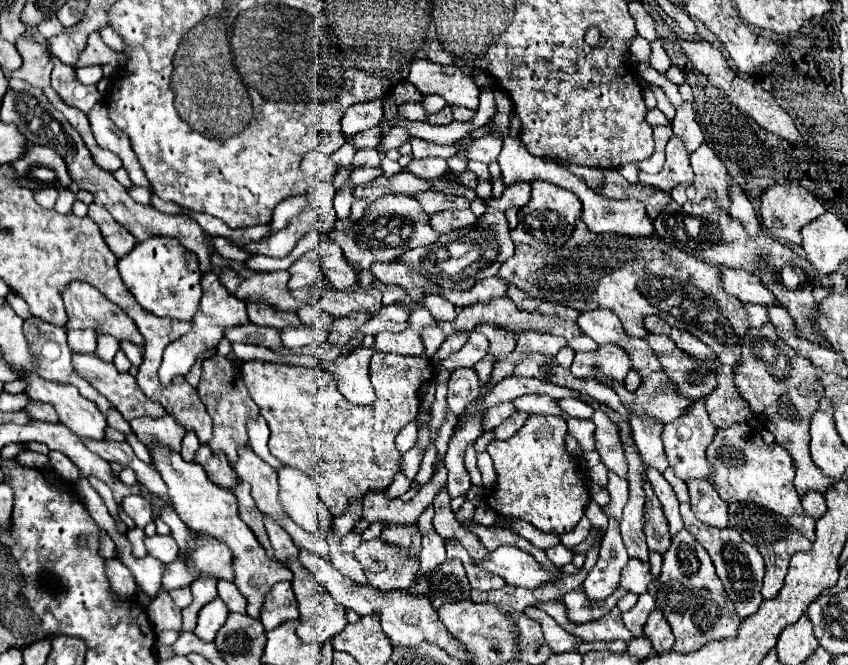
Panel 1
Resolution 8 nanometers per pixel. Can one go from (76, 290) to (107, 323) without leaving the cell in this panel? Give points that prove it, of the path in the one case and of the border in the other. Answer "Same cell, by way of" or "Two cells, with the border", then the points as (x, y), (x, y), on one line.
Same cell, by way of (89, 308)

